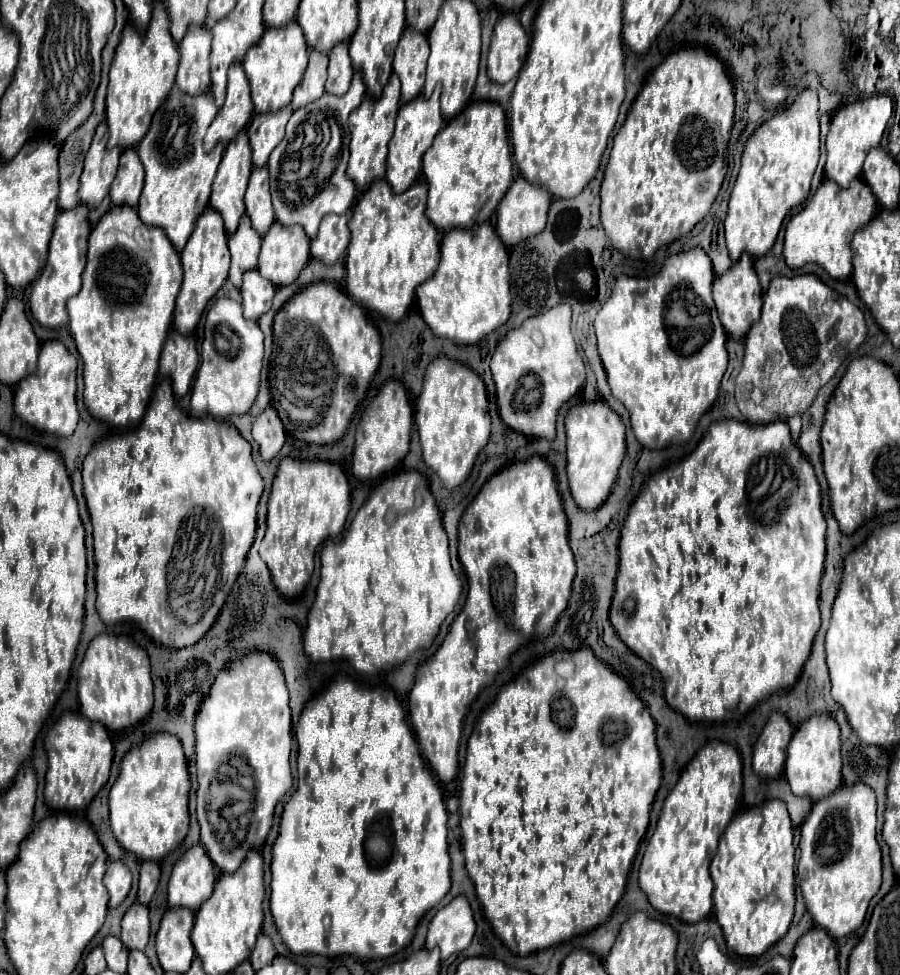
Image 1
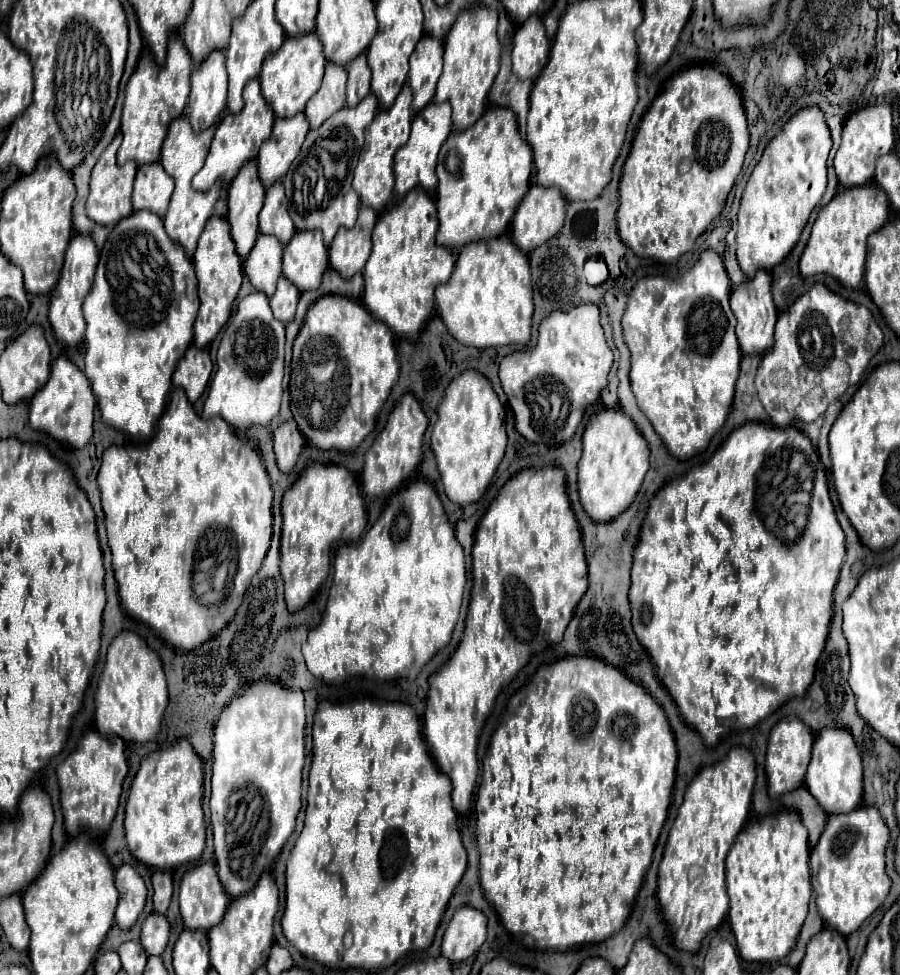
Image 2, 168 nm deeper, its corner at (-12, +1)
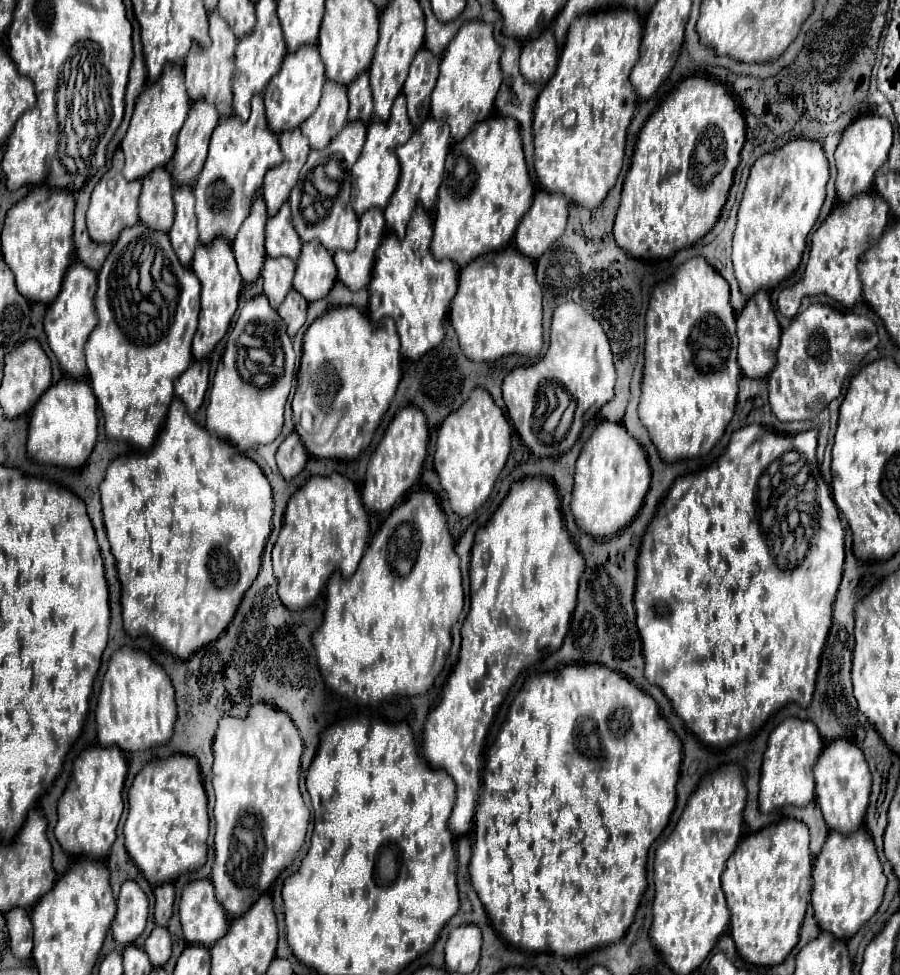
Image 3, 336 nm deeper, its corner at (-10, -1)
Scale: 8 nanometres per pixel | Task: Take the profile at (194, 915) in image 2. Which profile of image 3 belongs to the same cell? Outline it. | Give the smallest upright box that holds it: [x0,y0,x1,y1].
[178,879,228,947]

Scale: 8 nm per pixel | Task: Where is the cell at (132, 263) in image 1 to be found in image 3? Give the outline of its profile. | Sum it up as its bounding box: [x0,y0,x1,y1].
[84,223,200,449]

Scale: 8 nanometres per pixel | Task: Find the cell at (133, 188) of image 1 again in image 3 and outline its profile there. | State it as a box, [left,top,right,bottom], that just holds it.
[138,167,174,231]

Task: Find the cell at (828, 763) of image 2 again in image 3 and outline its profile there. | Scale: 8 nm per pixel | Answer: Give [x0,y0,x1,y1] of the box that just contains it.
[814,739,872,833]

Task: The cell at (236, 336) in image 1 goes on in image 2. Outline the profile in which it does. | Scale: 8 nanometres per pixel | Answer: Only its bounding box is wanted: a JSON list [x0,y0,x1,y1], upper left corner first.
[204,291,284,433]

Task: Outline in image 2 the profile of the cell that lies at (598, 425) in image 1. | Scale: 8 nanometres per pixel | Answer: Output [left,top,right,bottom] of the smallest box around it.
[578,409,650,523]

